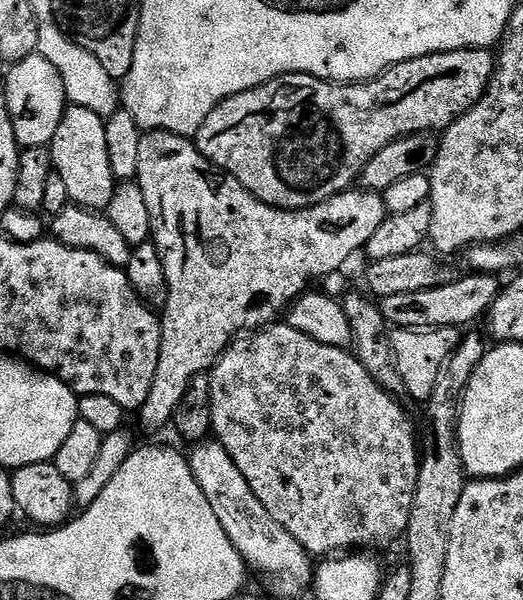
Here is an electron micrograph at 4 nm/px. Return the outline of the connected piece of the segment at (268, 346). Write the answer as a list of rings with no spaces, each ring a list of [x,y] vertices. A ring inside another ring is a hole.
[[[274,323],[262,328],[260,331],[250,332],[248,335],[238,337],[236,341],[232,341],[225,348],[224,355],[213,366],[209,382],[211,383],[211,415],[213,416],[212,436],[221,442],[221,446],[225,448],[227,455],[231,455],[231,459],[235,459],[235,467],[239,467],[239,471],[243,471],[243,479],[247,479],[251,491],[255,491],[259,503],[263,503],[263,507],[267,507],[267,511],[271,511],[271,519],[275,519],[275,523],[279,523],[287,531],[291,531],[291,535],[295,535],[297,542],[310,555],[318,555],[317,553],[325,553],[321,555],[341,555],[346,551],[373,551],[369,549],[381,549],[384,545],[391,544],[396,537],[398,540],[404,534],[406,527],[409,526],[409,516],[411,515],[413,500],[415,499],[417,467],[419,464],[419,437],[418,434],[413,434],[413,425],[409,422],[409,417],[405,414],[404,407],[401,406],[402,402],[398,398],[393,397],[383,387],[379,387],[379,383],[375,383],[375,379],[371,379],[371,375],[367,375],[367,370],[363,367],[363,363],[359,363],[356,356],[349,349],[327,347],[327,343],[319,343],[315,339],[311,339],[311,335],[303,335],[303,331],[295,331],[295,327],[291,327],[287,323]]]

